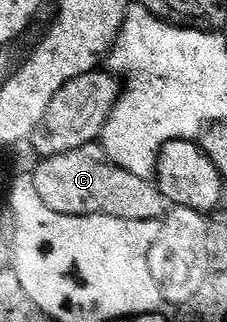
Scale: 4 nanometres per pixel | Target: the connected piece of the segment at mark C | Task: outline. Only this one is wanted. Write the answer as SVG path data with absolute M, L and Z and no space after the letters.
M87 143L84 147L78 147L67 153L40 158L39 164L33 170L37 197L53 209L53 213L65 213L66 215L104 215L105 217L121 217L125 221L149 221L158 220L165 211L165 200L159 188L154 182L137 177L125 169L121 169L116 163L107 160L102 146L95 143Z

